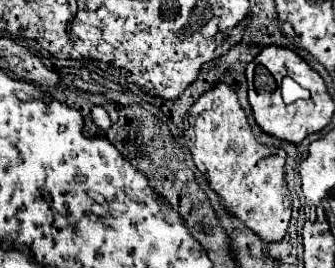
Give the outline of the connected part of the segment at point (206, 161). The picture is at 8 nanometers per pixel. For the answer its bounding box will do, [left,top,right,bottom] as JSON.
[189,84,291,242]

